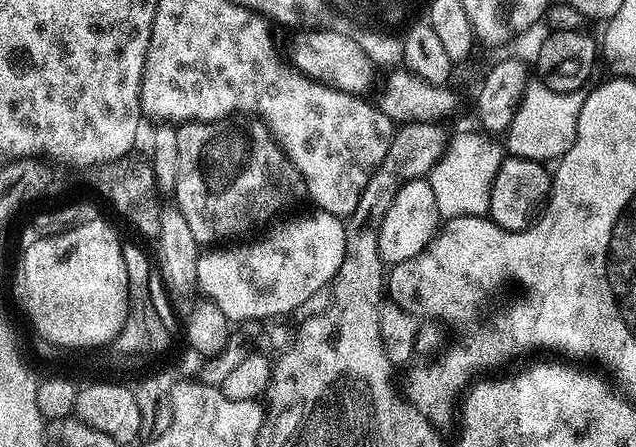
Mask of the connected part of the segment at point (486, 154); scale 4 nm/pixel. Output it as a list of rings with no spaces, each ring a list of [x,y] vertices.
[[[459,133],[448,140],[445,152],[433,165],[427,180],[435,194],[436,206],[444,220],[459,217],[486,216],[490,207],[491,187],[495,175],[499,175],[501,162],[507,153],[500,140],[489,138],[486,134]]]

